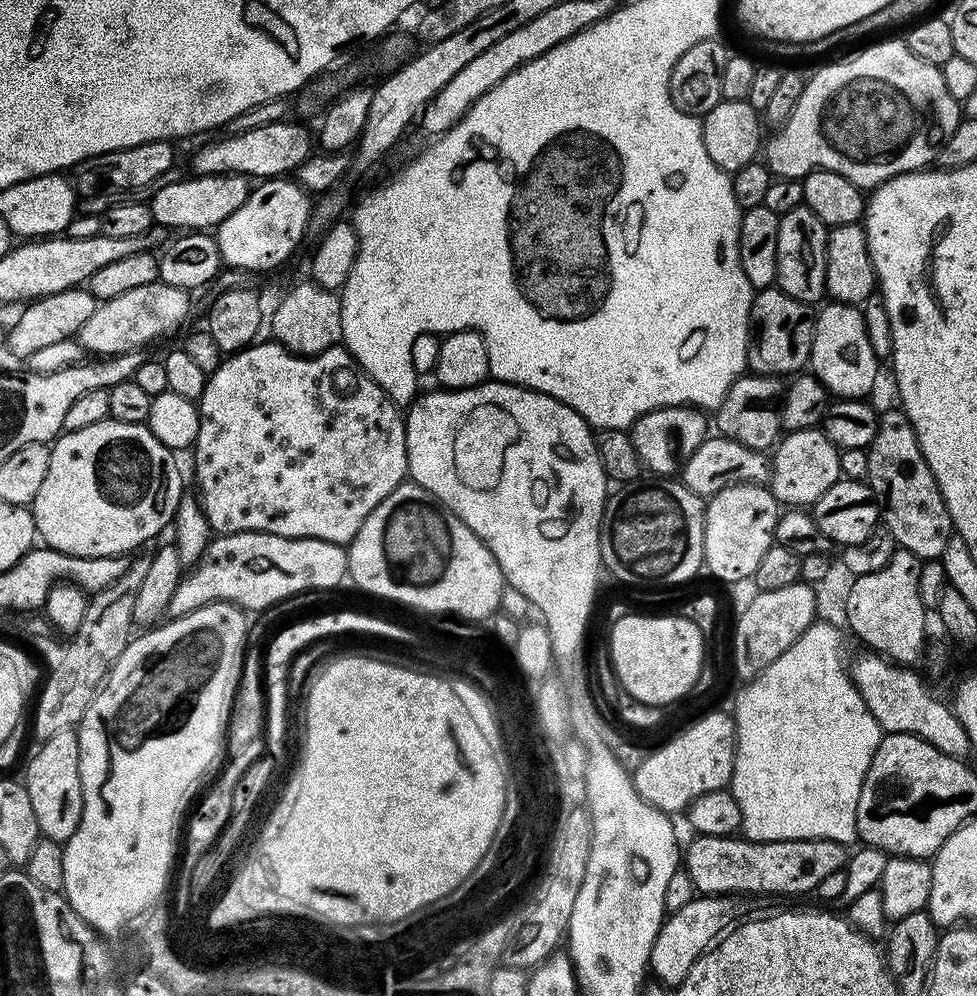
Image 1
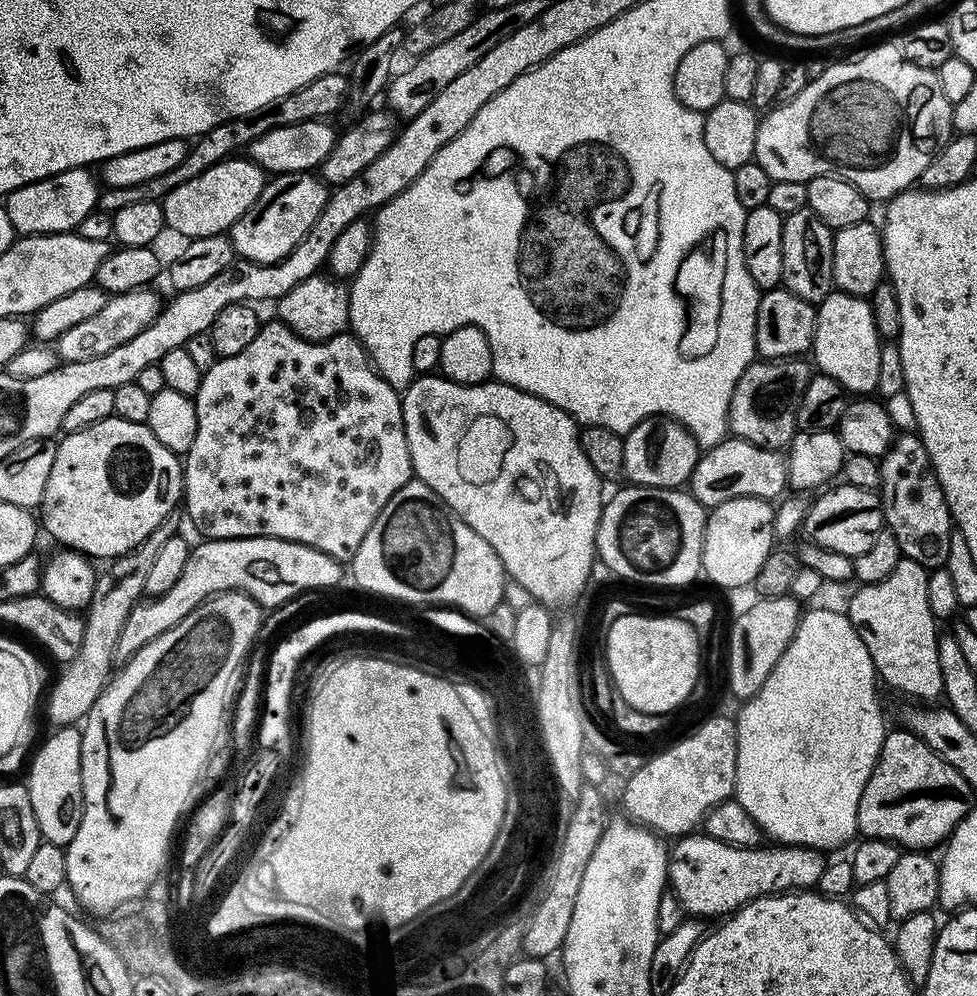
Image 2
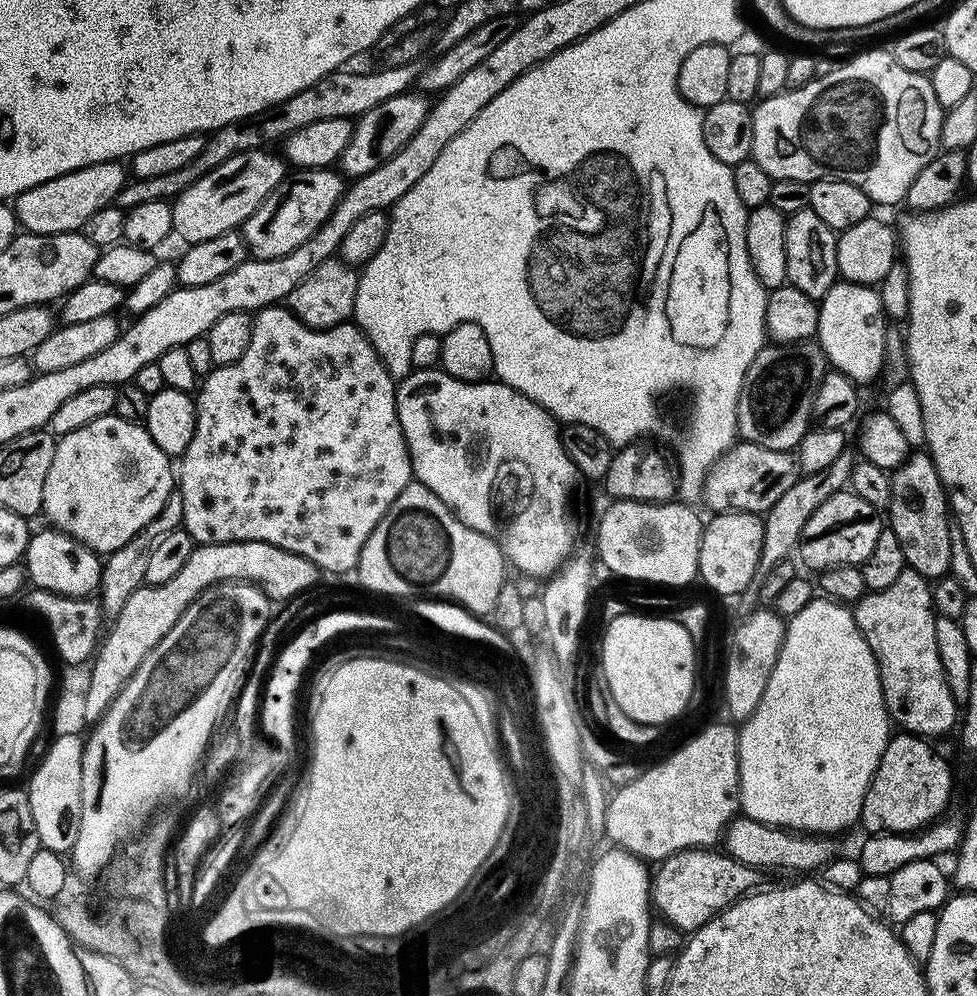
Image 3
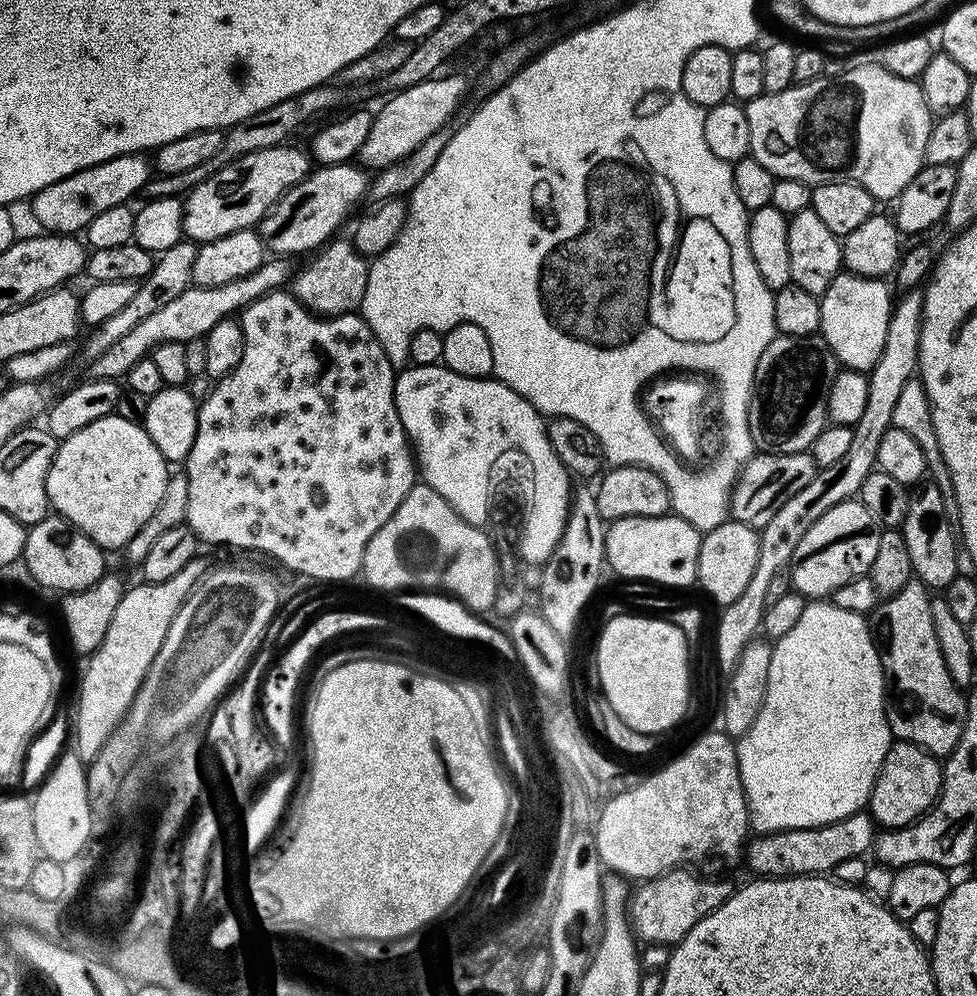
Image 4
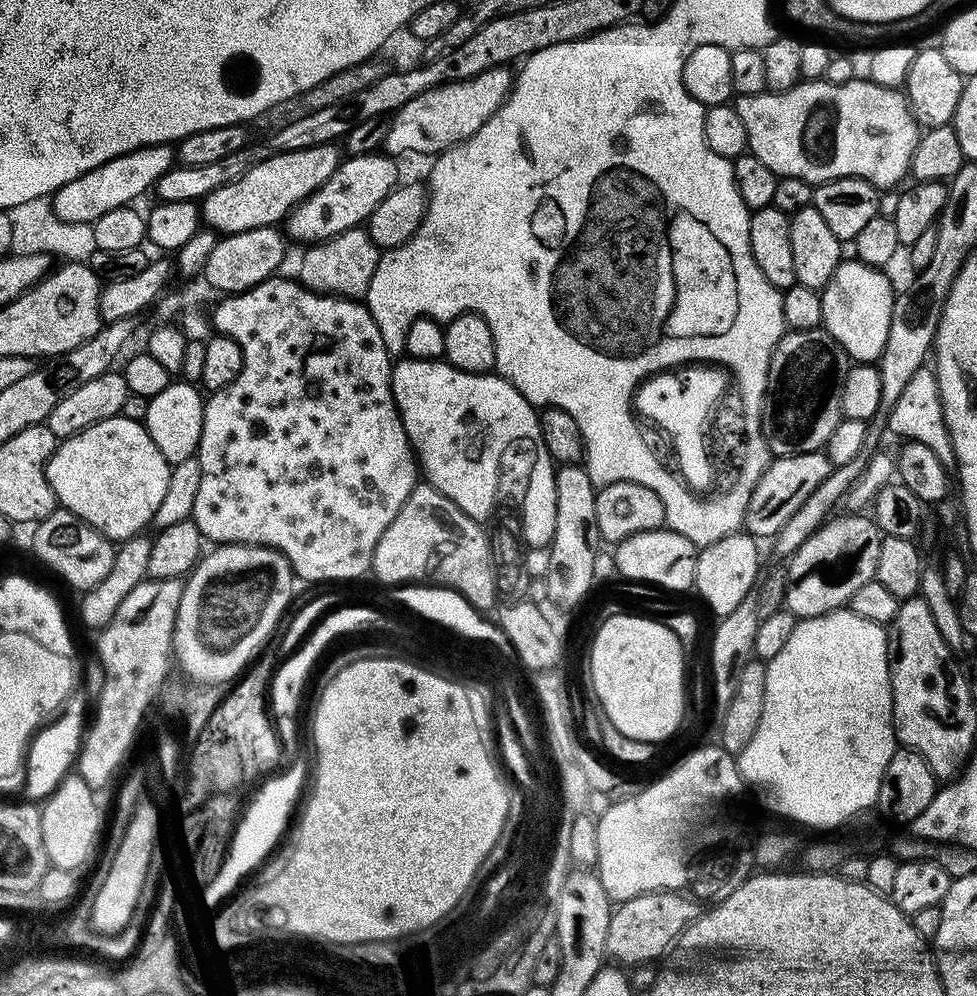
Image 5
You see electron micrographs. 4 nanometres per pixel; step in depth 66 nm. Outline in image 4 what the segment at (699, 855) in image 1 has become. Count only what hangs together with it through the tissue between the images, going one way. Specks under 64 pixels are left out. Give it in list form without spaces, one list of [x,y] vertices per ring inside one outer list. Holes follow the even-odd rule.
[[[687,867],[673,868],[670,872],[663,872],[652,880],[645,880],[639,885],[640,888],[631,893],[630,903],[627,905],[628,922],[637,941],[647,944],[664,944],[675,946],[693,926],[702,918],[706,918],[718,905],[723,904],[732,895],[733,885],[728,885],[724,880],[707,880],[704,876],[695,876],[688,872]]]

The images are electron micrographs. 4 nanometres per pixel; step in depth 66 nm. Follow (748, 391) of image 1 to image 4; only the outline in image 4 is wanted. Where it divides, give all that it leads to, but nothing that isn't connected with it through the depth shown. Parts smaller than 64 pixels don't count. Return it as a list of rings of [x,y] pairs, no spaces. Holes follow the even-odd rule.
[[[778,334],[762,350],[762,358],[758,358],[756,367],[756,386],[752,389],[752,401],[748,407],[749,434],[753,445],[760,452],[777,452],[778,454],[794,454],[807,452],[822,430],[829,427],[827,400],[831,388],[836,382],[838,361],[834,350],[830,348],[823,336],[813,334],[793,336]]]

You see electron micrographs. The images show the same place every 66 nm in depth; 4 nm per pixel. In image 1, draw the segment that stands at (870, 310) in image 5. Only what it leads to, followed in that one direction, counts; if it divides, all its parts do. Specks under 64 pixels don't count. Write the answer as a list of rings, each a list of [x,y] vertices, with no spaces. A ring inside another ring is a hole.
[[[836,301],[825,303],[817,313],[814,324],[810,368],[826,390],[841,399],[863,399],[873,388],[880,361],[870,347],[865,320],[857,305]]]

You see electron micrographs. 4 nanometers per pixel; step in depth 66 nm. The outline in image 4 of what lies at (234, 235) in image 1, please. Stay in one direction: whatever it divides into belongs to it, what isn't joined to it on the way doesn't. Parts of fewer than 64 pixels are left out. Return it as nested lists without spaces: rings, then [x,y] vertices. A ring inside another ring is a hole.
[[[359,163],[316,166],[302,182],[295,184],[276,205],[264,215],[258,225],[267,251],[284,258],[299,252],[312,254],[337,235],[344,219],[363,202],[370,192],[370,176]]]

